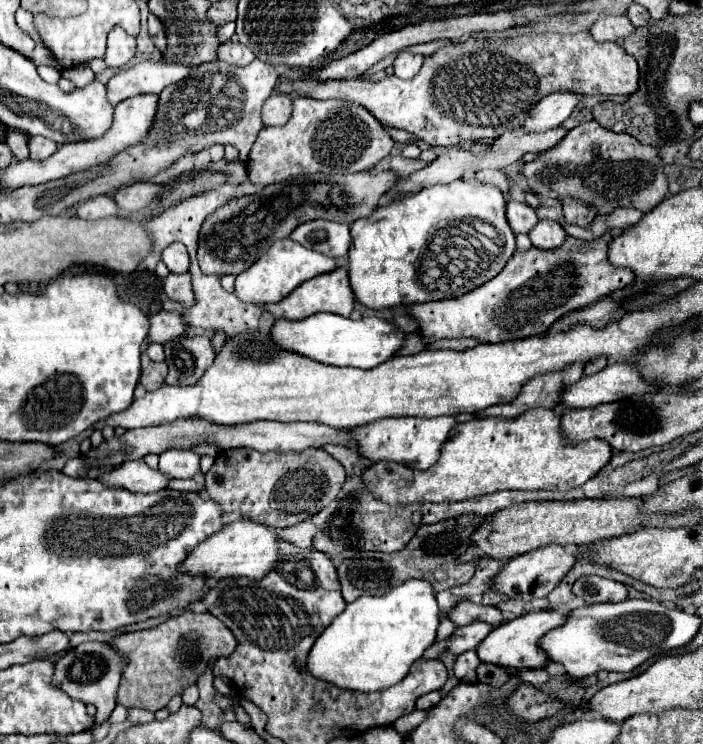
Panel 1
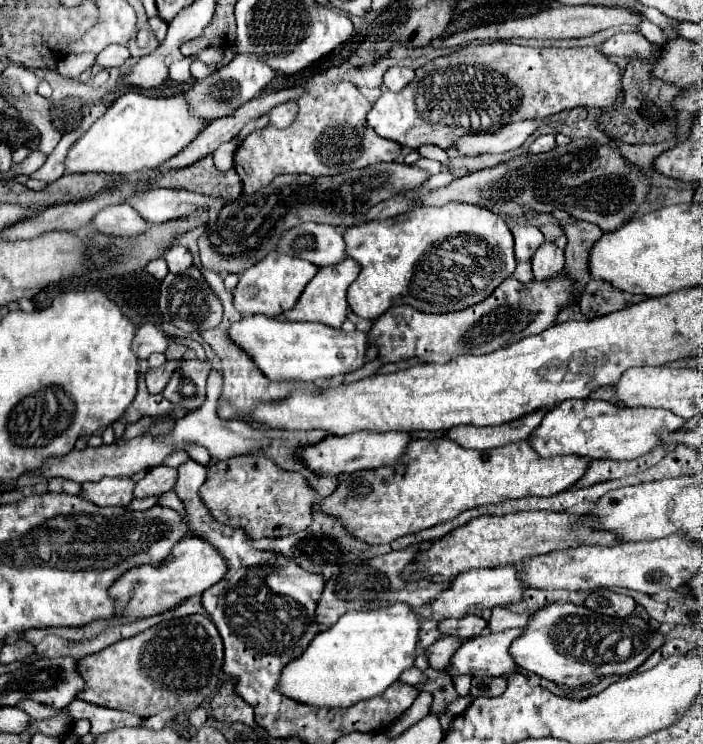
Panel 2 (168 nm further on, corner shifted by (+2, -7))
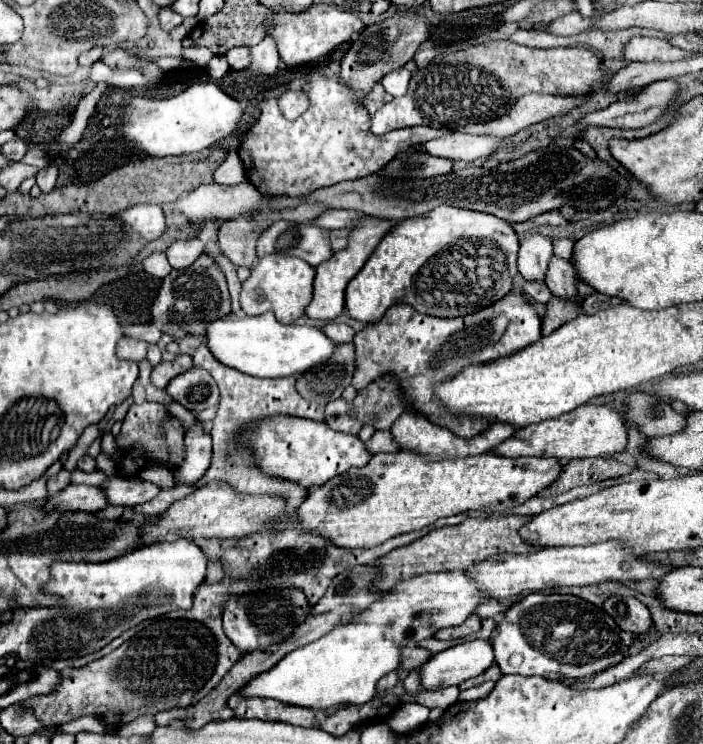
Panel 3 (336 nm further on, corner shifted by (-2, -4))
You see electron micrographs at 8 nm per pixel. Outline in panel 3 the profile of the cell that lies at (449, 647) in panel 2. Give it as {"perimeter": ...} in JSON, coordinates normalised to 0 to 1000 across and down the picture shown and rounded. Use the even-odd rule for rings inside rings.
{"perimeter":[[[572,871],[572,879],[569,879],[569,895],[566,901],[592,901],[597,898],[615,879],[612,876],[603,876],[603,871]]]}

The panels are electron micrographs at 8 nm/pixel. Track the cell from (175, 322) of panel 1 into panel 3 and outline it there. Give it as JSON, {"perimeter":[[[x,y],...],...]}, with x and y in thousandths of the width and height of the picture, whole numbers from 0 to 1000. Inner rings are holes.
{"perimeter":[[[171,454],[165,462],[165,476],[171,484],[185,484],[185,487],[199,487],[208,481],[208,460],[188,457],[188,454]]]}

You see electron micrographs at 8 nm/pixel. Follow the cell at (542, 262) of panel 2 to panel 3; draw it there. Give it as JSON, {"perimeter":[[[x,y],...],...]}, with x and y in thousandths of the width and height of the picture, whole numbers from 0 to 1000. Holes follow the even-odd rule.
{"perimeter":[[[799,347],[782,349],[780,366],[777,366],[777,384],[794,401],[819,401],[822,398],[822,390],[819,390],[822,379],[819,379],[819,368],[817,368],[811,349],[799,349]]]}

